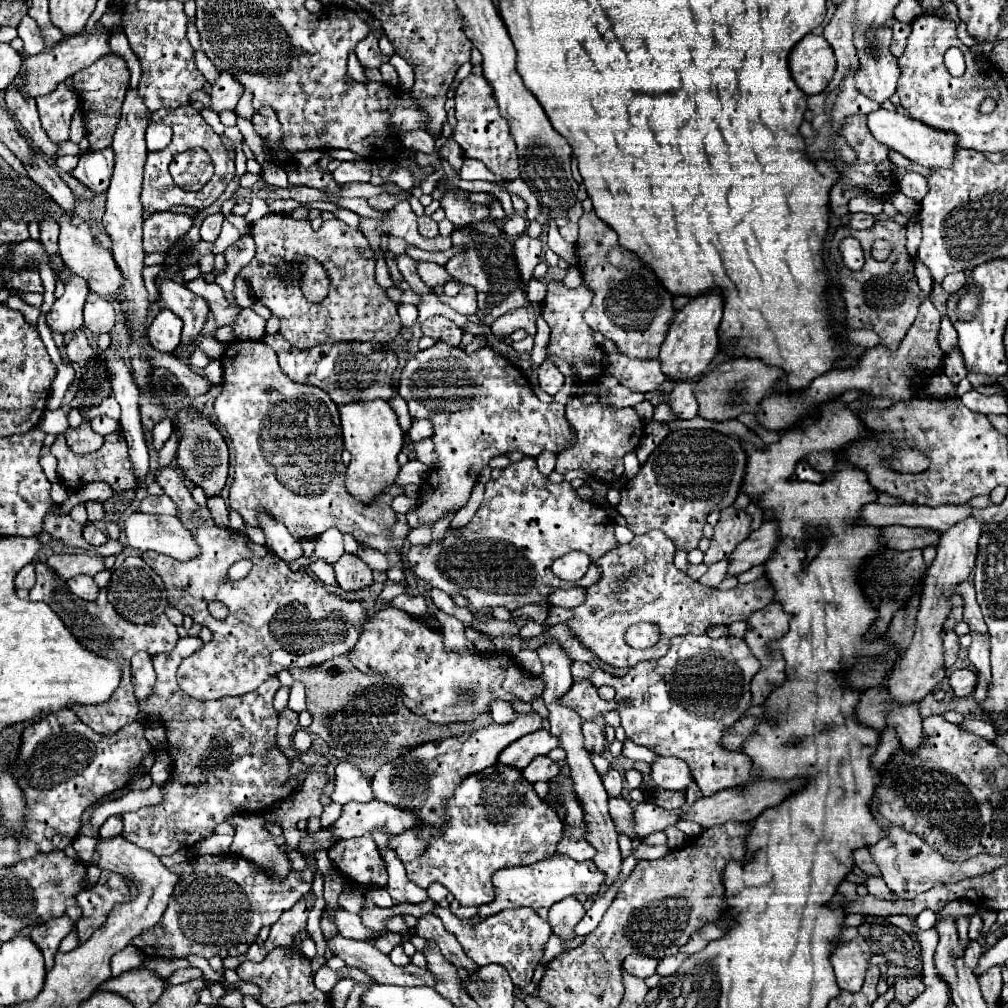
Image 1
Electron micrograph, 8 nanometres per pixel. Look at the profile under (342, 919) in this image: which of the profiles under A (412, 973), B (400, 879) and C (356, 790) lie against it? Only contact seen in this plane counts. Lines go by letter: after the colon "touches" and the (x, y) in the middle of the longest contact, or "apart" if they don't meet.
A: touches (355, 940)
B: apart
C: apart

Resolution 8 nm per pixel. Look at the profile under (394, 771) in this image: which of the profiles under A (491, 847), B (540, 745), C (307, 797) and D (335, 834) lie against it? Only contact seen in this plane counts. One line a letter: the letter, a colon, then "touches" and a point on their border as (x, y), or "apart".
A: touches (451, 796)
B: touches (516, 740)
C: apart
D: touches (401, 806)

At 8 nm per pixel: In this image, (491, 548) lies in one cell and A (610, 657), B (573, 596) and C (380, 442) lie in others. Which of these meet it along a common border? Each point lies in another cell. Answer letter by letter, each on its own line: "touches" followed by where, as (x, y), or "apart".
A: touches (597, 566)
B: touches (562, 588)
C: apart

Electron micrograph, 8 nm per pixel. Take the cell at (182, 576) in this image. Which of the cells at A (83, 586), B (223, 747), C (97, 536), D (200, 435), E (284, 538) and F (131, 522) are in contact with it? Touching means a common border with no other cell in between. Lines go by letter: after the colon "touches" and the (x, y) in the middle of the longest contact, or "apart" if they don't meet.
A: apart
B: touches (215, 698)
C: apart
D: touches (182, 473)
E: touches (277, 554)
F: touches (173, 556)

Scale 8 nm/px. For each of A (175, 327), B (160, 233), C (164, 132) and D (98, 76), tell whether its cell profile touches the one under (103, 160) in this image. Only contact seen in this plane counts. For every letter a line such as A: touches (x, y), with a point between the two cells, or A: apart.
A: apart
B: apart
C: apart
D: touches (99, 149)

